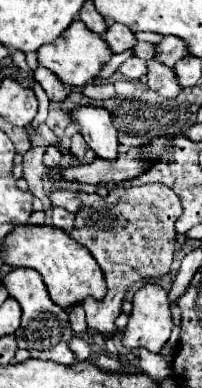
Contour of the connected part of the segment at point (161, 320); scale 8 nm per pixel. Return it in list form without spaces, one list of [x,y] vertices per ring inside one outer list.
[[[148,282],[142,288],[138,288],[134,298],[132,298],[132,314],[130,314],[128,326],[126,326],[124,336],[122,336],[122,344],[130,350],[144,346],[150,352],[160,352],[160,348],[170,338],[172,326],[174,326],[174,322],[172,322],[170,304],[168,304],[168,292],[162,286]]]

